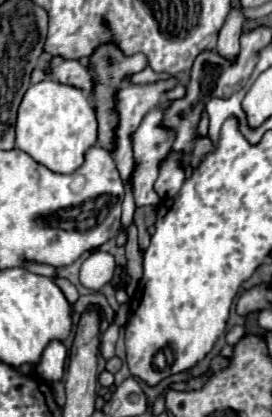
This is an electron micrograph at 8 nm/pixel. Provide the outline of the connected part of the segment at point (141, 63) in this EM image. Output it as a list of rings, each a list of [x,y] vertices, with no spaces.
[[[104,42],[90,54],[90,72],[94,76],[94,88],[90,92],[90,98],[96,106],[96,118],[98,118],[98,146],[112,152],[116,148],[116,126],[118,126],[118,112],[116,112],[116,94],[118,90],[130,80],[136,72],[142,72],[148,66],[148,58],[144,54],[132,54],[126,56],[116,42]]]

